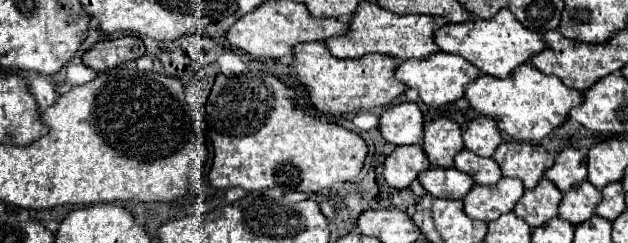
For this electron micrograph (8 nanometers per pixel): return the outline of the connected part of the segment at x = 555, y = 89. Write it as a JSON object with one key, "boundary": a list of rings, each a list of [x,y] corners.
{"boundary":[[[524,64],[508,78],[480,76],[476,82],[468,84],[466,98],[478,114],[496,118],[500,130],[510,138],[518,142],[538,142],[568,120],[568,110],[584,102],[584,92],[568,88],[560,78],[546,76],[532,64]]]}

